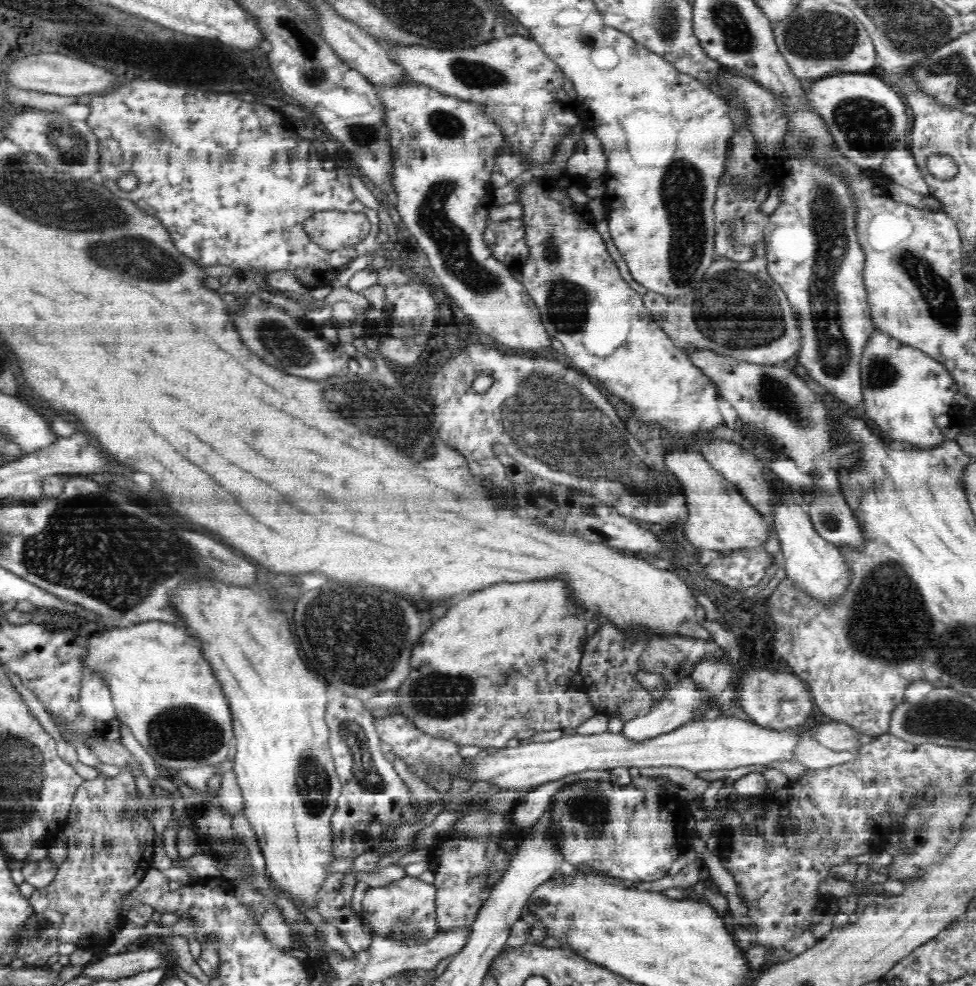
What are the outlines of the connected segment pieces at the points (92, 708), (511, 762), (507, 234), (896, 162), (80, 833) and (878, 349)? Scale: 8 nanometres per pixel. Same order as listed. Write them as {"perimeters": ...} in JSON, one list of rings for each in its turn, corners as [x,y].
{"perimeters":[[[[84,674],[80,688],[80,713],[90,717],[94,723],[110,722],[115,718],[114,703],[106,682],[94,674]]],[[[717,716],[690,721],[672,732],[644,739],[643,741],[630,741],[620,733],[601,732],[600,734],[575,734],[564,735],[561,738],[548,742],[529,743],[526,746],[516,746],[500,750],[496,754],[478,756],[472,760],[472,778],[476,780],[488,780],[490,784],[496,784],[501,790],[524,790],[532,786],[541,786],[553,781],[564,779],[565,776],[582,773],[588,770],[611,770],[617,767],[643,768],[668,766],[684,768],[699,773],[702,771],[727,770],[752,765],[768,765],[773,762],[795,762],[795,750],[798,747],[802,731],[778,731],[764,728],[758,724],[750,724],[746,720],[738,718],[717,718]]],[[[522,218],[500,222],[489,221],[484,230],[484,241],[490,252],[510,270],[522,270],[528,260],[529,248],[525,238]]],[[[892,148],[881,164],[881,172],[896,184],[909,188],[921,195],[929,195],[929,186],[914,160],[914,155],[906,148]]],[[[127,767],[122,769],[121,774],[118,774],[115,778],[106,777],[100,774],[96,780],[86,780],[78,791],[74,795],[72,811],[70,812],[66,827],[63,829],[63,834],[66,837],[66,842],[68,845],[68,856],[64,862],[56,870],[56,876],[54,876],[54,881],[52,884],[48,884],[45,888],[36,889],[32,897],[29,898],[30,906],[32,906],[31,916],[27,918],[26,924],[22,924],[22,928],[18,929],[12,936],[13,948],[15,948],[15,956],[12,955],[11,958],[21,958],[25,961],[25,966],[32,966],[37,968],[47,967],[48,958],[53,954],[58,952],[58,945],[62,942],[72,942],[76,945],[76,948],[91,949],[92,952],[103,952],[105,948],[108,948],[114,940],[114,936],[120,930],[120,927],[126,923],[126,919],[121,917],[121,906],[123,902],[126,901],[126,896],[128,892],[132,892],[136,886],[142,880],[142,877],[148,872],[152,867],[152,859],[154,858],[154,834],[155,829],[150,821],[137,820],[136,823],[128,823],[122,819],[123,816],[123,800],[128,796],[128,793],[134,793],[136,789],[136,779],[132,775],[132,767]]],[[[878,331],[861,356],[861,385],[866,416],[884,436],[908,440],[921,450],[956,440],[948,436],[948,428],[954,422],[954,396],[959,389],[941,361]]]]}

